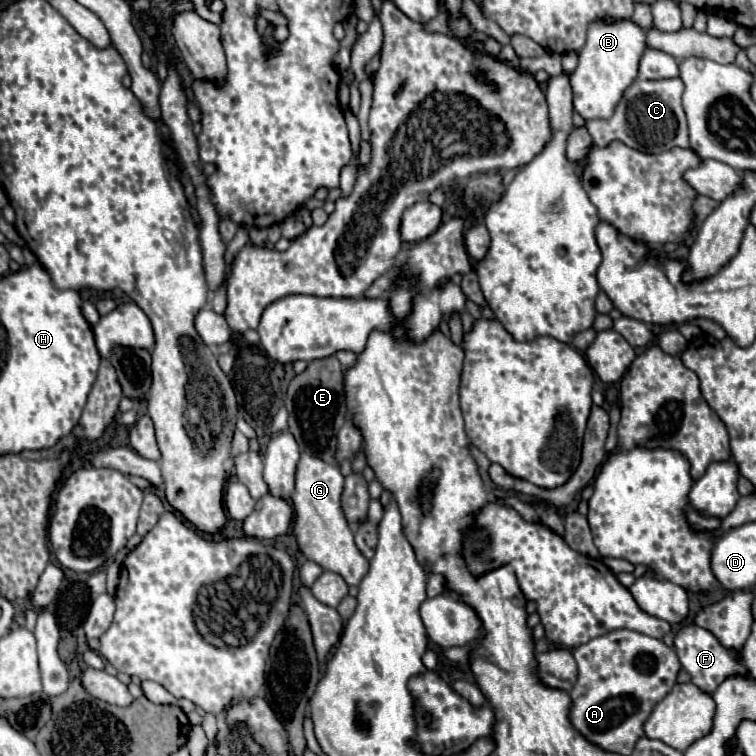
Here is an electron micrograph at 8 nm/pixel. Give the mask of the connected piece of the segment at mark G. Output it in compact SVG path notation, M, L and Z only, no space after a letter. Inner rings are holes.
M302 454L296 474L296 490L292 494L292 506L296 512L294 534L298 546L308 560L314 560L328 572L340 574L348 586L358 586L368 570L368 560L362 556L354 542L354 534L348 526L344 510L340 506L340 496L344 490L344 476L338 466L326 464L316 456Z

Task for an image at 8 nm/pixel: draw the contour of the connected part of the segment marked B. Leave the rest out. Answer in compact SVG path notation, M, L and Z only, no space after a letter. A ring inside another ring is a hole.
M596 18L588 26L588 40L578 54L576 70L570 74L570 84L574 90L574 110L584 120L610 118L624 90L638 76L638 62L646 50L646 34L648 30L644 30L630 18L612 22Z

